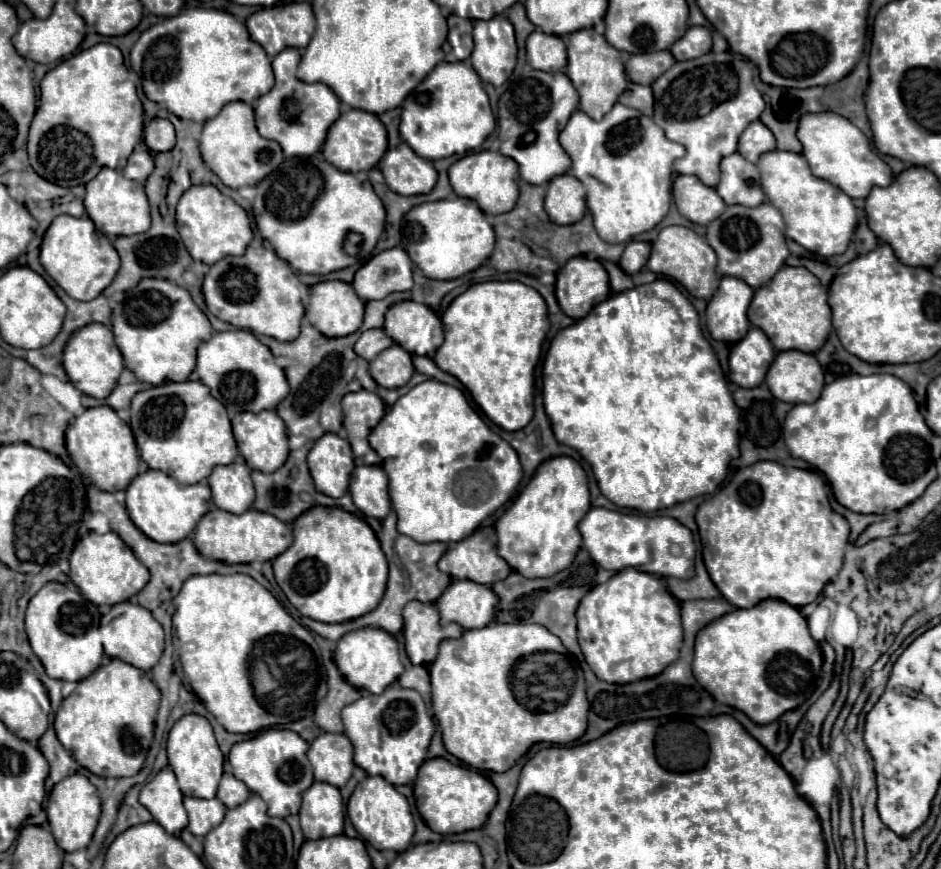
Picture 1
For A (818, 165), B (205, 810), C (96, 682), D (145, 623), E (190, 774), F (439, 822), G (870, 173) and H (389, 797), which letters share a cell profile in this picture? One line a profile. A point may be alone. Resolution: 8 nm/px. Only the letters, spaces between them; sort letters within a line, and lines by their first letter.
A G
B
C
D
E
F
H

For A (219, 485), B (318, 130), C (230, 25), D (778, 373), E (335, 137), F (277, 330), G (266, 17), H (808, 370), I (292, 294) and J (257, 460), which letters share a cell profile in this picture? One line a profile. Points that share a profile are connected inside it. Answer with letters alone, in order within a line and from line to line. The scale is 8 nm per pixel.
A
B
C
D H
E
F I
G
J

